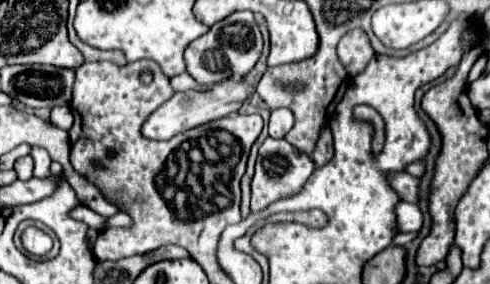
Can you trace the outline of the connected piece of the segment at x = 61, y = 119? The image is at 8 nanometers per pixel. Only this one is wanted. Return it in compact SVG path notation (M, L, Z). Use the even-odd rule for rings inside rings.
M57 106L53 108L53 124L63 130L69 130L73 124L73 114L69 106Z

